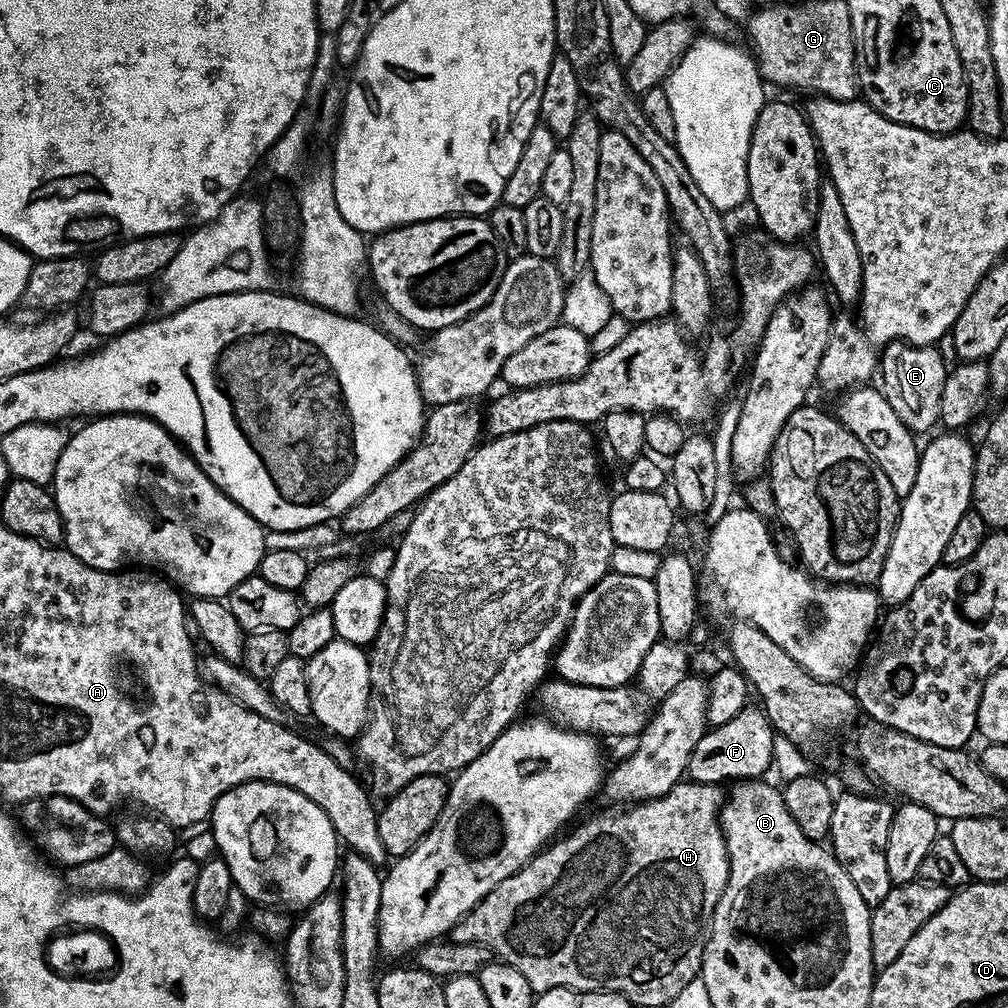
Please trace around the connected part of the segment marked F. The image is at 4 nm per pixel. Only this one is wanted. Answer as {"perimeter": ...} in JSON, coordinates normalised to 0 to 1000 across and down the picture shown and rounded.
{"perimeter":[[[743,700],[720,720],[702,722],[698,730],[688,740],[685,748],[682,769],[691,778],[712,778],[717,779],[718,774],[725,776],[737,776],[747,772],[754,772],[759,769],[758,765],[767,761],[766,733],[768,723],[762,715],[762,710],[753,701]]]}

